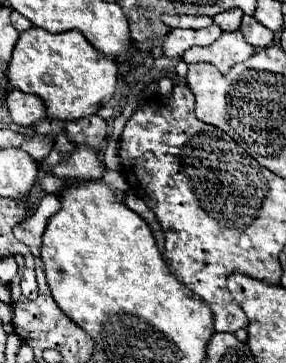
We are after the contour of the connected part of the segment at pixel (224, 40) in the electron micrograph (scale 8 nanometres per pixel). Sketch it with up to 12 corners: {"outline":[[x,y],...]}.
{"outline":[[241,31],[211,47],[187,49],[187,65],[211,63],[225,75],[255,49]]}

